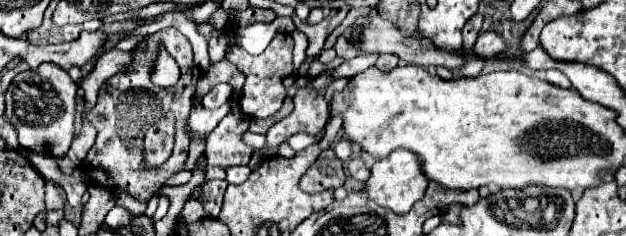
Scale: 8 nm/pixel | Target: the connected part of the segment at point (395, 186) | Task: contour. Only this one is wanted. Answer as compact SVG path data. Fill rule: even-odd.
M399 148L395 152L391 152L387 158L377 160L371 168L371 176L365 182L369 200L377 202L383 208L389 208L393 212L409 212L409 208L423 198L427 186L429 186L429 178L423 174L421 168L421 160L417 158L417 154L413 154L411 150Z

